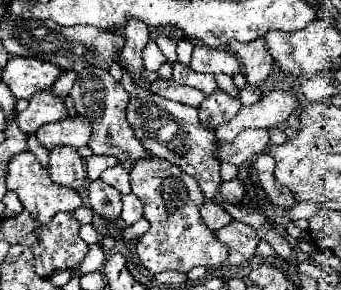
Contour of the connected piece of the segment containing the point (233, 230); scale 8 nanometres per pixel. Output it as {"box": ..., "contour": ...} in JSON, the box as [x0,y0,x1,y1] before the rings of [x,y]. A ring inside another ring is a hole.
{"box":[215,221,259,265],"contour":[[[231,221],[229,225],[215,231],[215,235],[229,249],[229,257],[225,265],[239,265],[247,261],[255,253],[255,247],[259,243],[255,229],[241,221]]]}

